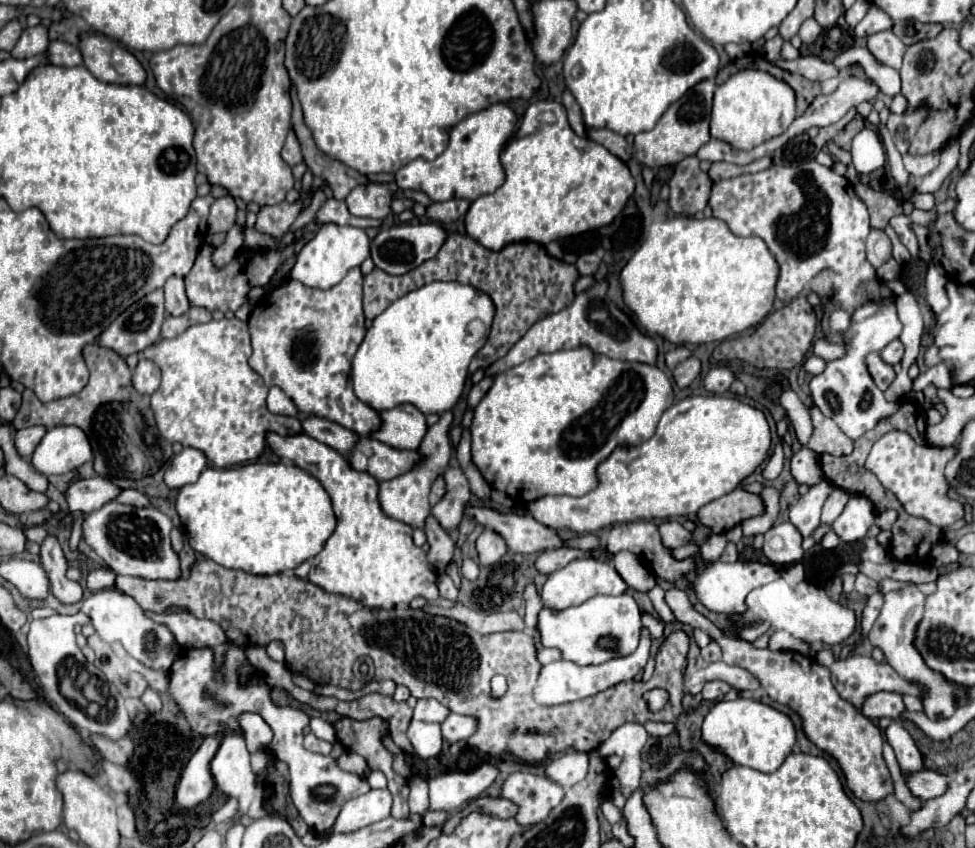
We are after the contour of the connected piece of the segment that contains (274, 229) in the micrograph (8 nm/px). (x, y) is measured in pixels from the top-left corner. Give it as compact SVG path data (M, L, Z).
M301 199L297 203L283 201L281 205L261 207L261 211L257 215L255 229L261 233L269 233L277 241L281 241L281 237L289 231L291 223L297 219L299 213L301 213Z

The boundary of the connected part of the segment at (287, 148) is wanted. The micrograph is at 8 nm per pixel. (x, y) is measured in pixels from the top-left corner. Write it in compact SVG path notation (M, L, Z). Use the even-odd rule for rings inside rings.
M291 129L289 135L287 135L287 141L285 141L283 151L281 151L281 157L283 157L283 161L285 161L287 165L291 165L291 167L293 167L293 165L299 165L299 163L303 161L301 149L299 149L299 141L297 141L293 129Z

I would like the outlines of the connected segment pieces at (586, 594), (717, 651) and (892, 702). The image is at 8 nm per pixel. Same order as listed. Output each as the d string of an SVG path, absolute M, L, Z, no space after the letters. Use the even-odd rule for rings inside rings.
M581 557L581 559L573 559L567 567L551 573L541 589L541 599L543 605L553 609L553 611L561 611L565 607L571 605L581 605L587 599L595 597L595 595L621 595L625 593L627 583L621 579L621 575L615 571L615 567L607 561L599 561L599 559L591 559L591 557Z
M713 641L713 643L709 643L705 649L701 649L701 657L703 657L707 663L721 661L721 647Z
M875 693L875 695L869 695L865 699L865 705L863 705L863 715L869 717L869 719L881 719L881 717L889 717L889 719L899 719L901 713L905 711L903 707L903 699L901 695L897 693Z

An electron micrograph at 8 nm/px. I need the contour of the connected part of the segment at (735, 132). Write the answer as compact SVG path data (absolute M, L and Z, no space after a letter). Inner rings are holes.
M743 69L715 89L711 113L711 137L737 149L753 149L781 135L795 119L795 93L773 75L759 69Z

